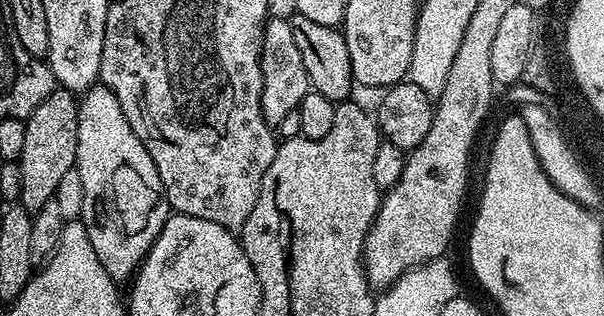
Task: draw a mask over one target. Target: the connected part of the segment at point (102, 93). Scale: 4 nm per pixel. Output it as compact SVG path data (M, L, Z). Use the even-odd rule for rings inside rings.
M100 84L80 95L77 104L77 165L79 180L83 180L83 208L79 221L87 228L87 236L91 240L91 248L95 248L95 256L99 256L99 264L107 268L107 276L121 284L123 280L132 279L141 266L146 252L155 244L159 232L171 213L169 201L165 199L163 184L159 180L159 172L155 168L155 160L143 148L143 140L135 136L131 124L127 124L127 116L123 116L123 108L119 108L119 100L115 92L111 92Z

